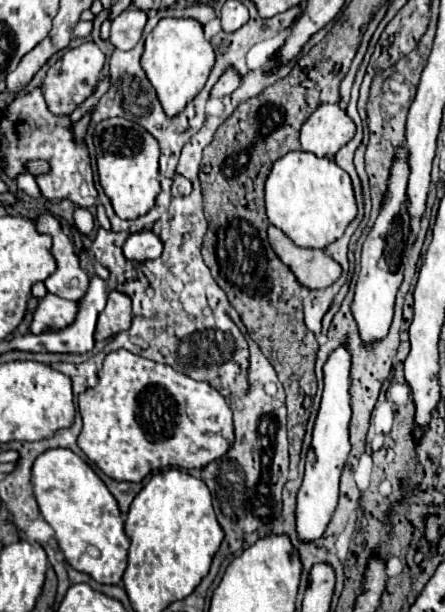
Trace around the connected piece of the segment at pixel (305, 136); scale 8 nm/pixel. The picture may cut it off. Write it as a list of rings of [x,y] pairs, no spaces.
[[[321,104],[301,128],[301,150],[335,156],[355,132],[353,120],[337,104]]]

